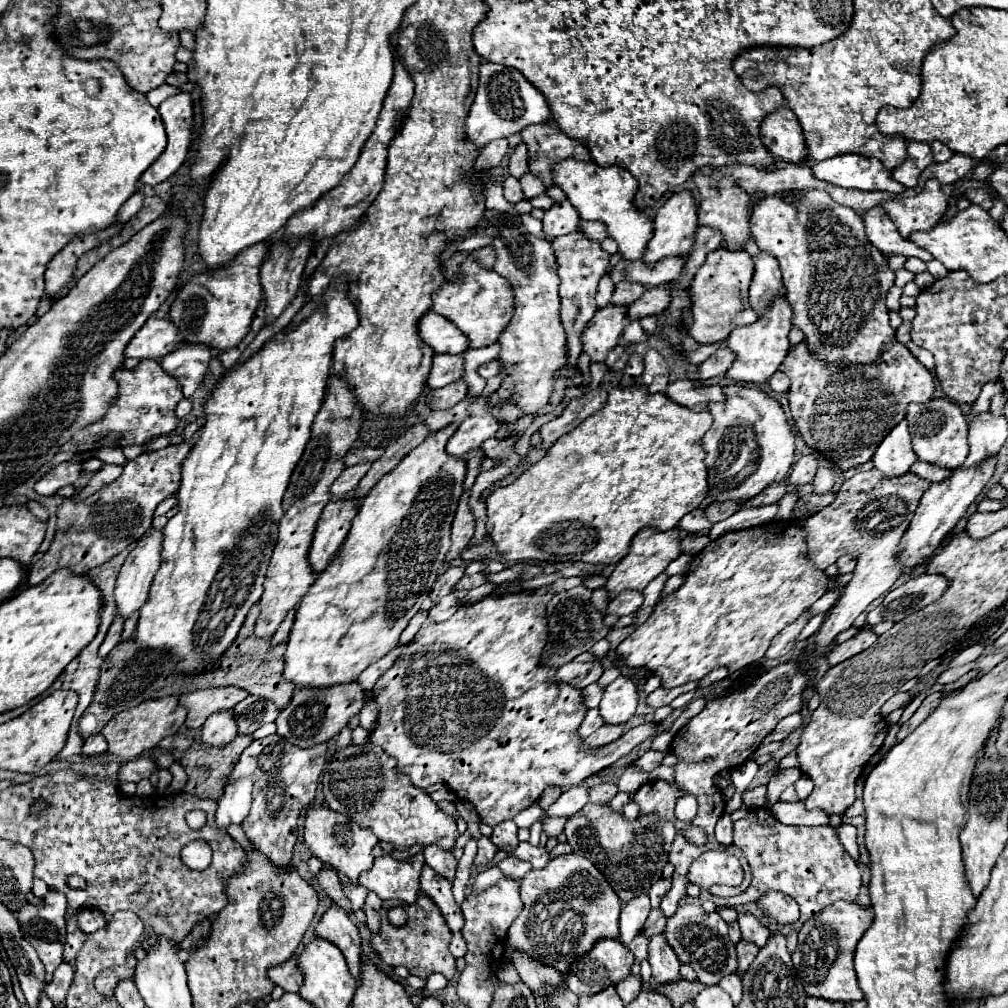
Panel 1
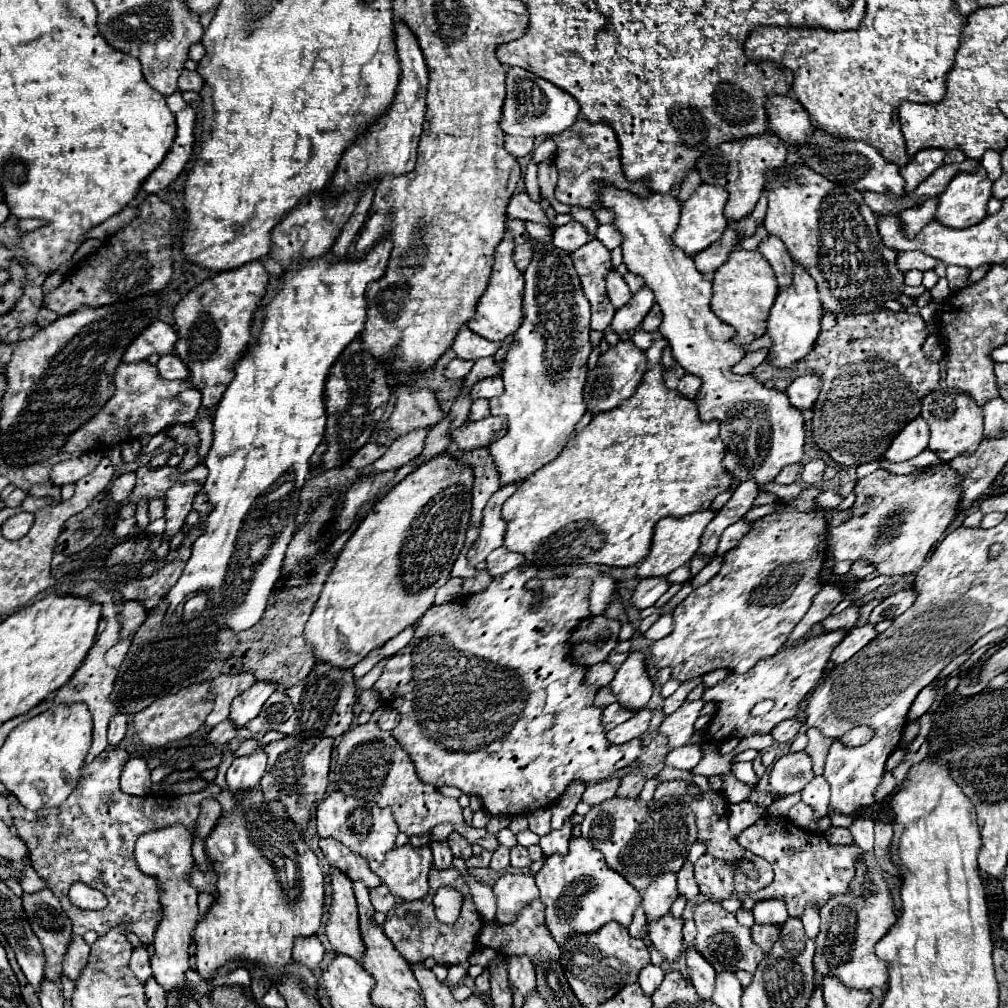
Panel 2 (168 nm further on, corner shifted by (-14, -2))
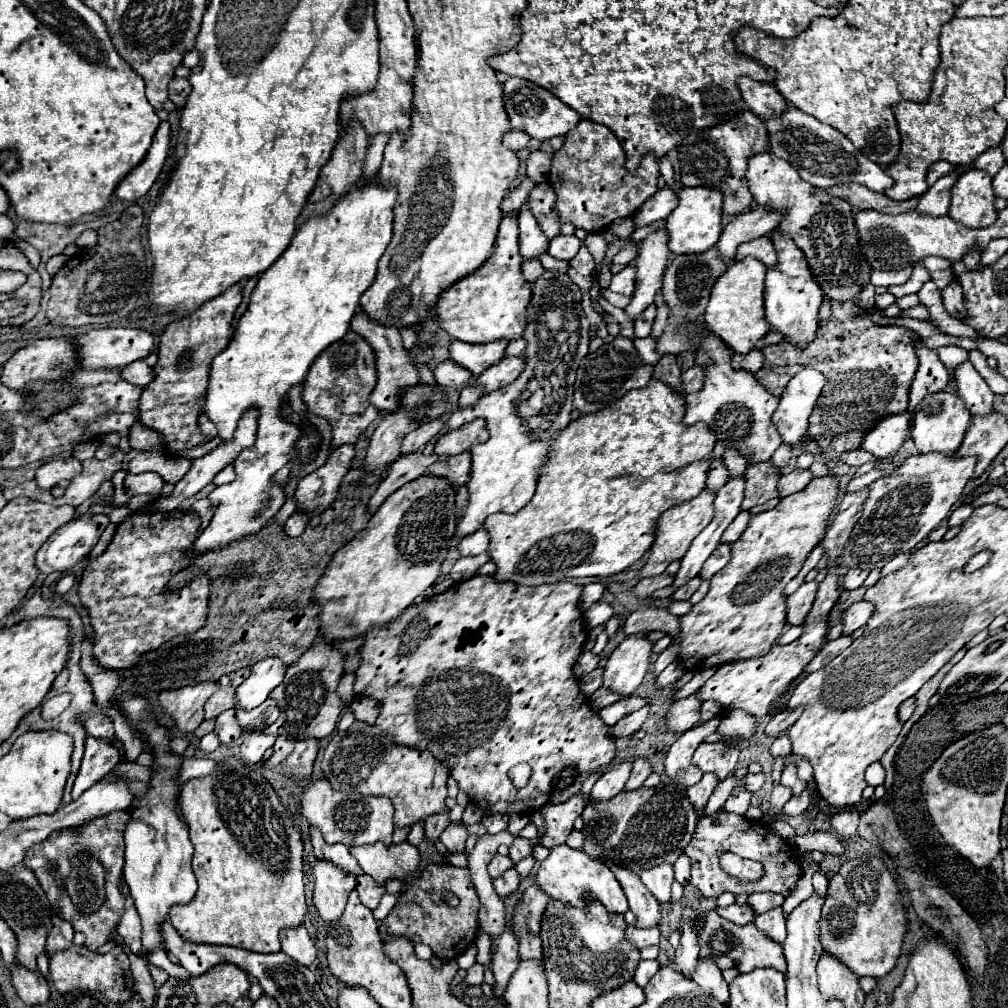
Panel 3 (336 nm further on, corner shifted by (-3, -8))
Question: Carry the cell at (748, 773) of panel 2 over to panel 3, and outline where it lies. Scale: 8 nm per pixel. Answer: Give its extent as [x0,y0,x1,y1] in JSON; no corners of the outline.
[694,737,740,781]

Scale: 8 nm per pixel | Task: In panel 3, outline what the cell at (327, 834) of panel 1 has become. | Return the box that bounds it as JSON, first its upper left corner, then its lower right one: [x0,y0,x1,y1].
[302,779,394,845]

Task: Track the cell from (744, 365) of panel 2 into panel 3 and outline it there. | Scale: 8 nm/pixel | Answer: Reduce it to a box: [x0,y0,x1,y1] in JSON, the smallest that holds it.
[732,349,764,373]

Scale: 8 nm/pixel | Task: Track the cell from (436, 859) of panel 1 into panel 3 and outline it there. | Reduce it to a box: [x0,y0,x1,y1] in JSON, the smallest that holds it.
[440,821,468,853]

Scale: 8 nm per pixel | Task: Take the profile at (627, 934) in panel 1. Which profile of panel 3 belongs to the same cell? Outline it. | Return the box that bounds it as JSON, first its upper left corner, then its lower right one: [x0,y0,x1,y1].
[640,863,674,903]

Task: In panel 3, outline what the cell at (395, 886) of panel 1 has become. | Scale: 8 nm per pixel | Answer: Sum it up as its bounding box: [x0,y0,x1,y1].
[348,843,420,883]

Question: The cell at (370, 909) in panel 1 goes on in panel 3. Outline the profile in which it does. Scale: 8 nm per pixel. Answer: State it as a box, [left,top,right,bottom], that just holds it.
[356,875,384,909]

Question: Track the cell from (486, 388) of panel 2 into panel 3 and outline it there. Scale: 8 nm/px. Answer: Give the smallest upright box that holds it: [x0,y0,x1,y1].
[476,355,524,393]

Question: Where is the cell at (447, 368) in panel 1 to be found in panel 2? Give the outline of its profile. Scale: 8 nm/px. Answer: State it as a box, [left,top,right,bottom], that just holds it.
[445,357,473,379]

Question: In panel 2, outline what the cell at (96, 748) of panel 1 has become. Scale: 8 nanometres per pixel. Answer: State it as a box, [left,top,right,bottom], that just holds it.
[107,713,127,747]

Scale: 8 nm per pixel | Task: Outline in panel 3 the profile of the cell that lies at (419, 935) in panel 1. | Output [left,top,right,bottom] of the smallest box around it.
[380,863,480,961]

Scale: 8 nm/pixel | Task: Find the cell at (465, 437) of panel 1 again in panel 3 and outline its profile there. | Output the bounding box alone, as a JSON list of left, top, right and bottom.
[434,419,488,455]

